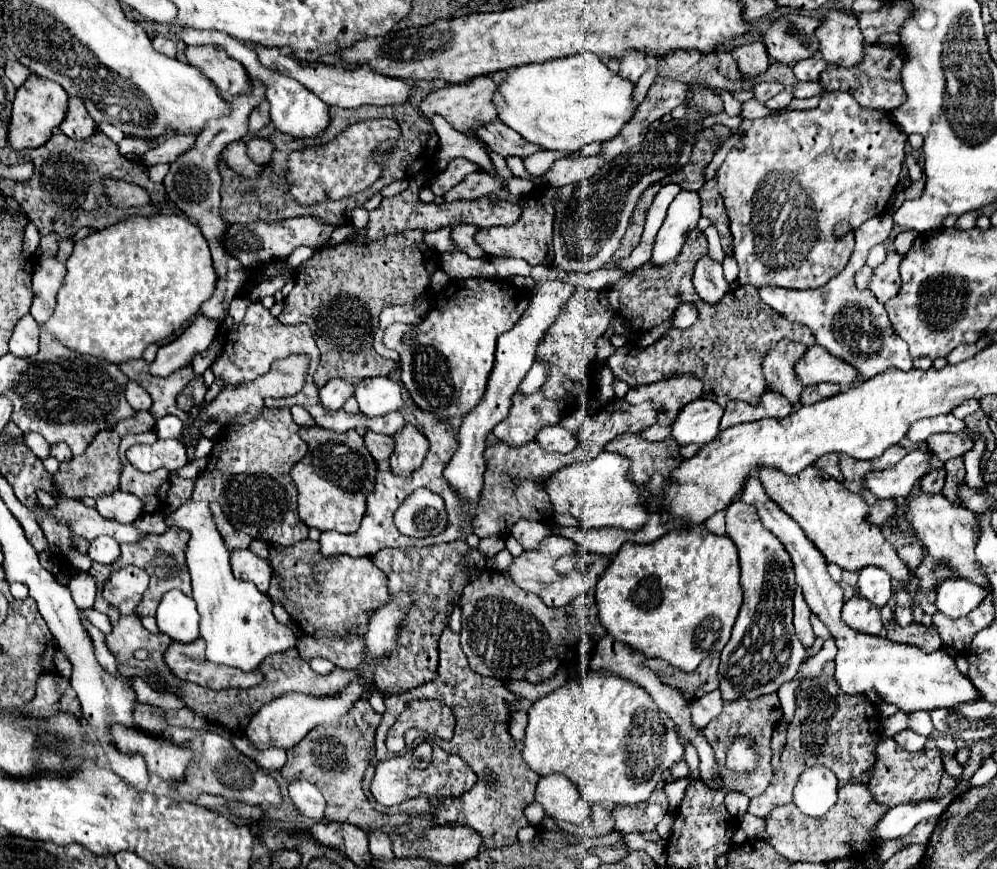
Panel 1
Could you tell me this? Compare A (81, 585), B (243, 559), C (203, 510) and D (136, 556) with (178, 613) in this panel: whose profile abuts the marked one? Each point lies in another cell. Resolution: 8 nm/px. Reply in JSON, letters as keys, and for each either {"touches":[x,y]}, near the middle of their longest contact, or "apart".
{"A":"apart","B":"apart","C":{"touches":[199,614]},"D":{"touches":[166,592]}}

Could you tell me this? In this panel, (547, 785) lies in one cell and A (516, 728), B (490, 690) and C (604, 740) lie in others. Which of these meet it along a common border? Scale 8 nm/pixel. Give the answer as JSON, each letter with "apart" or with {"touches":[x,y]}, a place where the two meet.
{"A":"apart","B":{"touches":[535,789]},"C":{"touches":[572,781]}}

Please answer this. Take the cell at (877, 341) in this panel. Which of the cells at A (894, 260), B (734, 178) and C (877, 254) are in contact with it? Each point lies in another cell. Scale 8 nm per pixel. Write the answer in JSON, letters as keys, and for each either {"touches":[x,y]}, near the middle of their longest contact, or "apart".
{"A":{"touches":[876,297]},"B":{"touches":[837,273]},"C":{"touches":[870,248]}}

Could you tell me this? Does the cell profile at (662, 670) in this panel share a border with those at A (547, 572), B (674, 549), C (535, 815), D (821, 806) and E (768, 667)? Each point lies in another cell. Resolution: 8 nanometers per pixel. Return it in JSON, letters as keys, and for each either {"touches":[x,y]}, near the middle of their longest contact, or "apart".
{"A":"apart","B":{"touches":[679,667]},"C":"apart","D":"apart","E":{"touches":[717,673]}}

